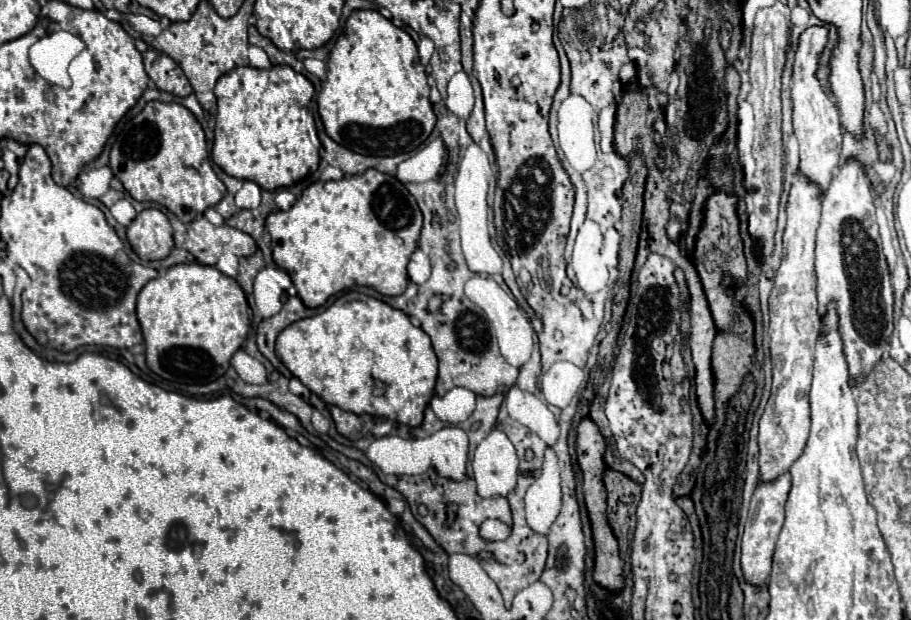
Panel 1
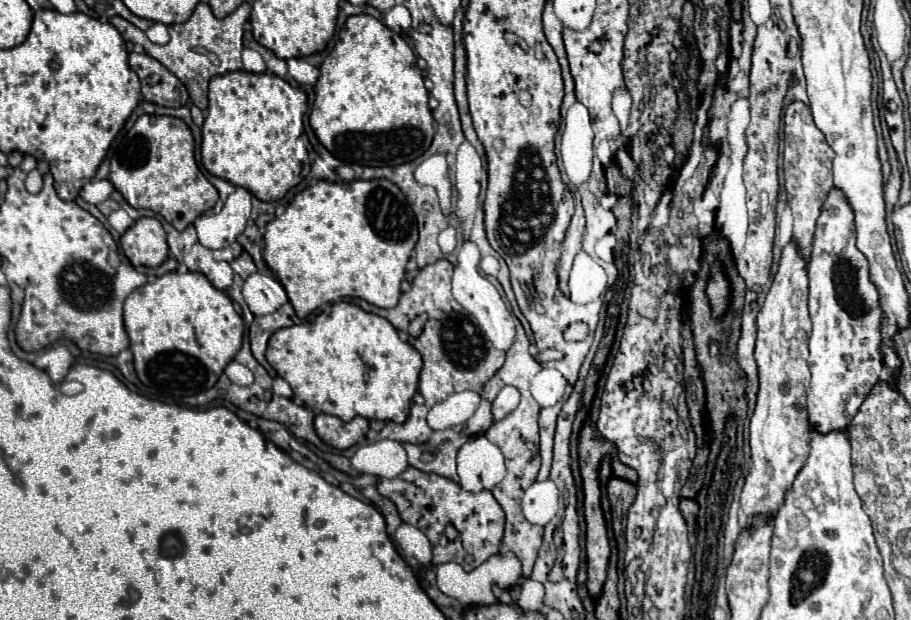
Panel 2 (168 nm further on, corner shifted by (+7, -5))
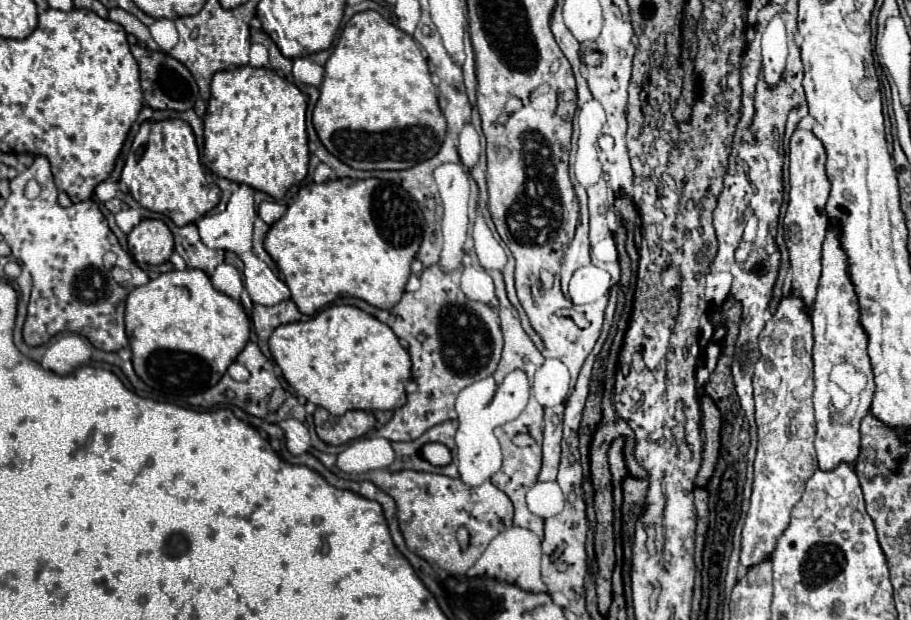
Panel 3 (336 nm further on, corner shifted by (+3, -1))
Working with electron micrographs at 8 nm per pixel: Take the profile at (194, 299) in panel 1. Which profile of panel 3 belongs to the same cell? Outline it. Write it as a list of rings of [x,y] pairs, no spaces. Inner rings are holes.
[[[200,269],[168,271],[146,285],[136,287],[126,299],[126,335],[132,347],[132,365],[136,375],[152,389],[168,395],[182,395],[214,387],[228,365],[246,347],[250,337],[250,319],[244,307],[232,297],[216,291],[208,275]]]

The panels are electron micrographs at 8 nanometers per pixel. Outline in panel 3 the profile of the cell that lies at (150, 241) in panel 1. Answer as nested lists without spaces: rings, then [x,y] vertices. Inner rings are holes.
[[[144,219],[128,235],[128,251],[138,263],[166,263],[174,251],[174,237],[164,221]]]

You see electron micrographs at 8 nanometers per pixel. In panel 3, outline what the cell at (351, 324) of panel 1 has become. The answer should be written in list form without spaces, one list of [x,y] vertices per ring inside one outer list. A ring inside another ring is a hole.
[[[332,305],[310,321],[286,323],[270,335],[270,353],[296,395],[306,397],[332,415],[350,409],[388,411],[406,403],[410,355],[394,331],[352,305]]]

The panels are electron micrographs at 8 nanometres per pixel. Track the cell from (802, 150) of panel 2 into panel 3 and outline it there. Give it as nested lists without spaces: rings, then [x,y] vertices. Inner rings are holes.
[[[794,131],[790,139],[790,203],[784,217],[784,241],[790,253],[792,271],[792,295],[802,299],[808,315],[812,313],[816,287],[822,269],[822,243],[828,229],[826,201],[830,193],[830,183],[826,177],[826,151],[812,131]]]

